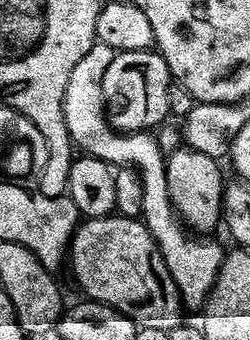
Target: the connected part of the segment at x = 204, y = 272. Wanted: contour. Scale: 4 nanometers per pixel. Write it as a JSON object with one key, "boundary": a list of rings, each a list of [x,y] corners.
{"boundary":[[[95,41],[94,46],[92,48],[88,48],[88,52],[84,52],[84,56],[81,60],[79,60],[76,64],[76,68],[72,68],[72,76],[68,76],[68,88],[64,92],[64,100],[62,103],[64,104],[64,120],[68,124],[68,132],[70,133],[71,143],[83,155],[89,156],[91,158],[99,158],[100,160],[104,160],[105,162],[109,162],[111,166],[115,168],[121,168],[123,166],[132,166],[135,167],[138,171],[138,175],[142,177],[142,187],[144,188],[144,204],[142,205],[142,213],[140,215],[141,221],[146,223],[147,228],[150,229],[151,234],[154,235],[154,239],[158,242],[158,249],[161,250],[163,258],[166,260],[166,267],[172,272],[172,276],[174,277],[174,282],[178,286],[178,290],[182,293],[182,304],[183,307],[190,308],[190,306],[198,306],[201,307],[203,303],[205,303],[206,299],[210,297],[210,289],[214,286],[214,281],[218,279],[218,270],[222,266],[222,260],[224,257],[224,250],[221,250],[220,247],[217,246],[214,242],[206,242],[210,240],[203,240],[198,236],[189,236],[190,238],[186,238],[187,231],[183,229],[180,225],[180,219],[177,214],[174,212],[174,205],[172,204],[172,200],[168,196],[168,180],[166,179],[166,158],[164,157],[164,153],[162,154],[162,150],[158,147],[158,142],[154,138],[154,136],[123,136],[117,132],[115,132],[110,123],[106,120],[106,112],[102,105],[102,73],[108,68],[108,64],[112,64],[112,60],[115,56],[115,51],[108,44],[104,44],[103,42]]]}

